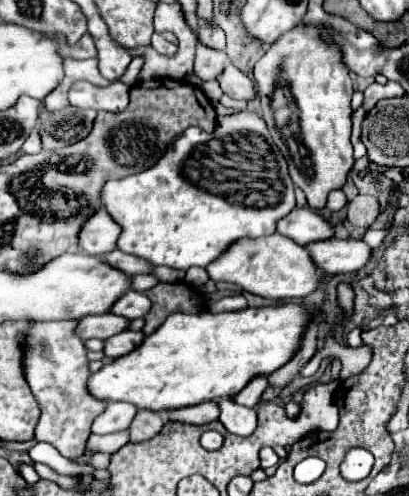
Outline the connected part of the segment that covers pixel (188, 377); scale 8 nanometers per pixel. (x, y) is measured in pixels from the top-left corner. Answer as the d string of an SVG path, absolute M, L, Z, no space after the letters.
M297 303L259 309L247 307L235 313L171 313L163 325L159 325L151 335L143 339L137 349L119 359L113 359L97 373L93 373L87 381L87 391L99 401L127 401L133 403L137 409L147 409L155 413L183 409L211 399L233 397L243 389L243 385L247 385L247 381L251 381L251 377L261 373L273 373L297 353L301 333L313 313L315 309L309 311Z

